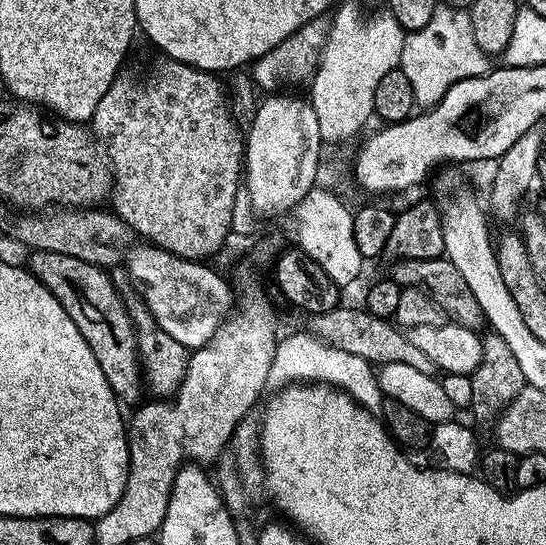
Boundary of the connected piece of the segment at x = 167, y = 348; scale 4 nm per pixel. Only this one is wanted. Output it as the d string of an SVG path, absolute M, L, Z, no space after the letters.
M119 264L113 267L109 271L109 275L112 284L116 284L116 292L120 292L120 296L128 308L128 314L132 316L134 334L138 338L138 357L142 363L145 389L149 393L151 390L154 393L151 395L155 399L169 400L174 397L188 372L191 351L187 350L184 344L180 344L180 340L172 340L172 336L168 336L168 332L164 332L164 328L160 328L160 324L156 324L156 316L152 316L152 312L148 310L148 304L139 296L125 265Z

